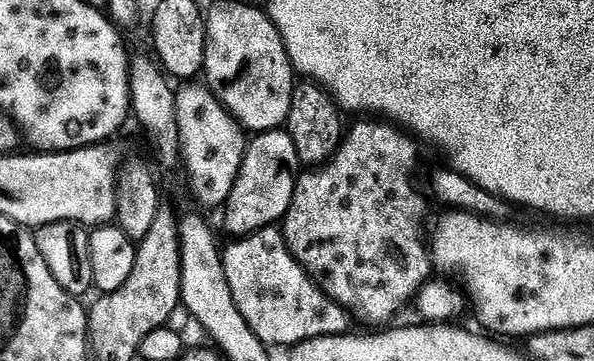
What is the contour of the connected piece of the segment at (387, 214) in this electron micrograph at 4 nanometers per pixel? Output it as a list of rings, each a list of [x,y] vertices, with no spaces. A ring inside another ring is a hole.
[[[377,121],[377,122],[381,122],[381,123],[357,123],[354,125],[353,128],[350,129],[350,131],[348,128],[348,131],[346,132],[346,135],[344,136],[341,146],[338,147],[337,149],[336,155],[334,155],[333,158],[330,159],[328,163],[324,164],[324,166],[322,166],[320,169],[310,170],[308,173],[305,173],[309,175],[302,174],[300,178],[298,178],[297,184],[295,185],[295,193],[291,197],[291,205],[287,209],[284,220],[283,220],[283,234],[285,236],[285,243],[287,244],[287,246],[289,246],[290,253],[292,253],[295,258],[297,258],[297,264],[300,265],[303,268],[303,270],[307,272],[307,274],[309,274],[310,279],[312,279],[313,282],[316,283],[317,286],[320,287],[321,290],[324,291],[325,294],[328,295],[330,299],[334,299],[334,301],[338,304],[338,306],[342,307],[344,311],[348,312],[349,315],[352,316],[354,320],[356,320],[356,322],[358,319],[358,321],[361,323],[381,323],[377,325],[385,325],[385,324],[388,324],[388,323],[385,323],[388,321],[388,319],[395,318],[396,315],[399,314],[400,311],[403,310],[404,307],[408,305],[409,298],[411,298],[412,295],[414,298],[414,296],[416,296],[418,292],[420,292],[423,284],[426,282],[426,279],[427,279],[427,276],[425,276],[425,274],[427,274],[428,271],[431,271],[431,259],[428,254],[420,255],[420,253],[417,252],[416,249],[413,248],[412,245],[409,243],[405,243],[402,245],[401,247],[402,256],[401,256],[400,253],[397,252],[395,248],[393,248],[392,241],[389,240],[389,239],[413,239],[417,235],[417,214],[420,213],[421,207],[419,204],[416,203],[417,191],[415,188],[413,188],[412,181],[409,180],[409,166],[411,166],[412,163],[415,162],[417,159],[416,145],[418,146],[418,144],[414,142],[412,138],[406,137],[404,134],[402,134],[400,130],[397,130],[394,126],[388,125],[386,122],[383,122],[383,121]]]

